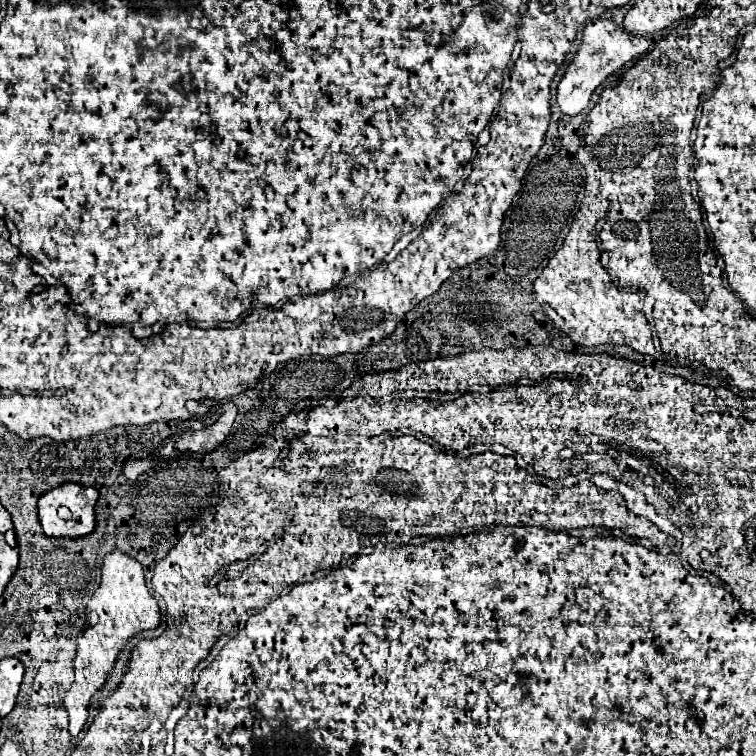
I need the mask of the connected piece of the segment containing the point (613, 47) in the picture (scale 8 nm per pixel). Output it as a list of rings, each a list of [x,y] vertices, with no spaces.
[[[596,19],[590,21],[584,29],[584,39],[582,45],[578,49],[578,53],[574,55],[572,63],[568,65],[562,81],[558,83],[558,91],[556,91],[556,103],[560,107],[560,111],[564,115],[578,115],[588,103],[590,97],[594,93],[594,89],[614,71],[618,71],[624,63],[628,63],[630,59],[646,53],[650,47],[650,41],[642,35],[634,35],[624,31],[620,25],[616,25],[614,21],[608,19]]]

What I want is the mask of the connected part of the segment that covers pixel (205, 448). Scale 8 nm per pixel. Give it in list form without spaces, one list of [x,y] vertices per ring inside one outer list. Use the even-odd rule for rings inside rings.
[[[230,401],[224,403],[222,415],[214,425],[200,429],[200,431],[192,431],[190,437],[182,437],[184,449],[198,451],[198,453],[208,453],[208,451],[216,449],[226,439],[226,435],[230,433],[234,417],[236,417],[236,405]]]

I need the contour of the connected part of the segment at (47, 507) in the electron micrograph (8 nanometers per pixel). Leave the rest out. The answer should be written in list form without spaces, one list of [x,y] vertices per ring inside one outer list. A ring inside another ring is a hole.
[[[62,483],[38,497],[38,519],[48,537],[84,537],[94,531],[94,505],[98,491],[78,483]],[[58,507],[68,507],[72,517],[60,519]]]

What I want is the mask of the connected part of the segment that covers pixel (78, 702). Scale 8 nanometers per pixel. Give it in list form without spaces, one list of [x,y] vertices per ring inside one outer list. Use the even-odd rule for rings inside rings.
[[[114,547],[112,553],[102,557],[102,583],[98,591],[90,597],[86,607],[86,627],[78,633],[78,649],[74,657],[74,683],[66,693],[64,707],[70,715],[70,735],[76,737],[86,719],[90,697],[102,687],[110,669],[114,667],[116,655],[126,645],[126,641],[140,629],[154,629],[160,623],[158,601],[146,587],[144,567],[134,557],[122,553]]]

